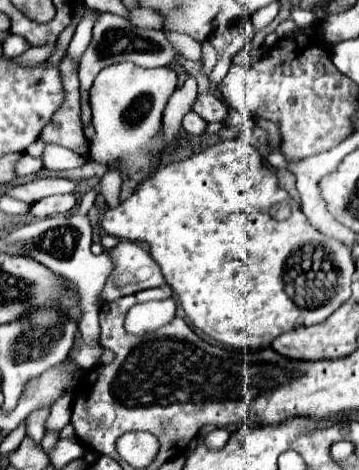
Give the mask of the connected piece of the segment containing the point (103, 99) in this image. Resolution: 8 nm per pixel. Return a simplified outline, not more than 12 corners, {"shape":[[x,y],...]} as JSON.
{"shape":[[104,67],[90,89],[88,155],[150,173],[172,67]]}

